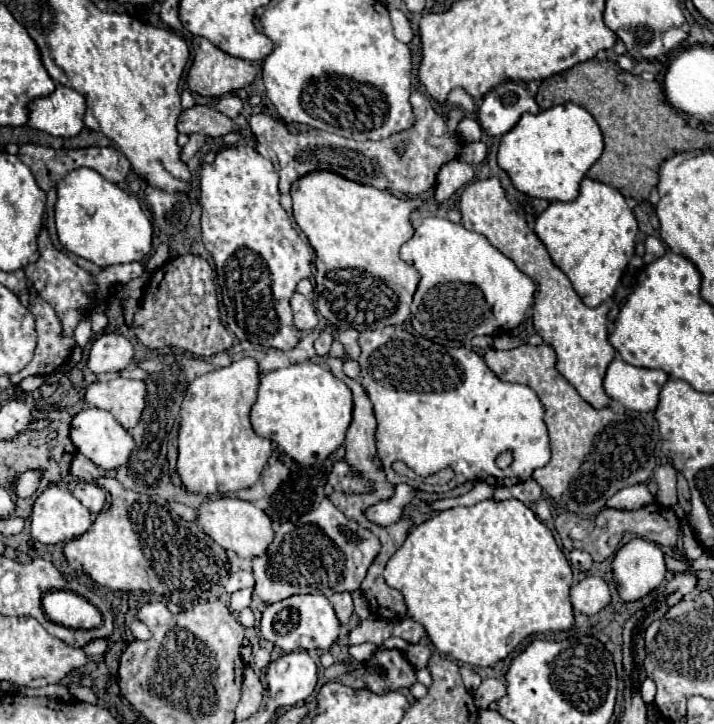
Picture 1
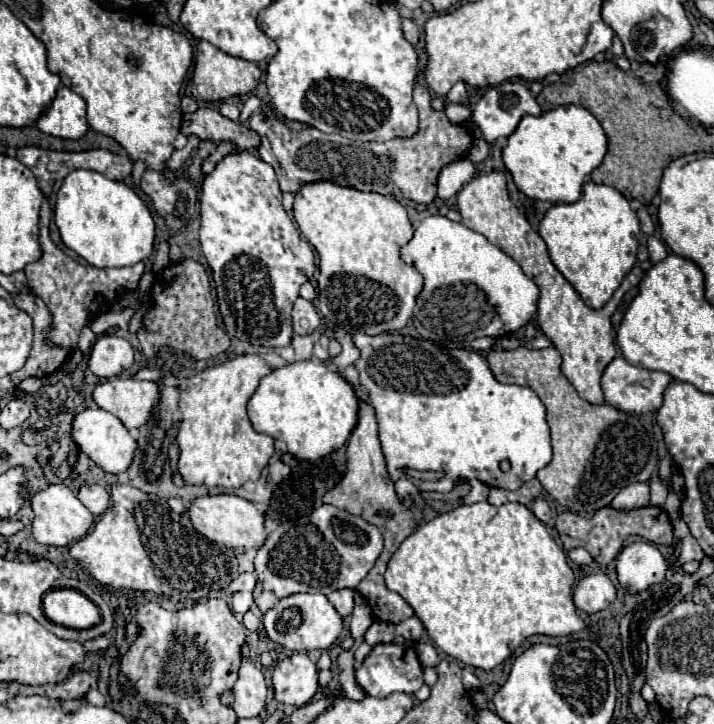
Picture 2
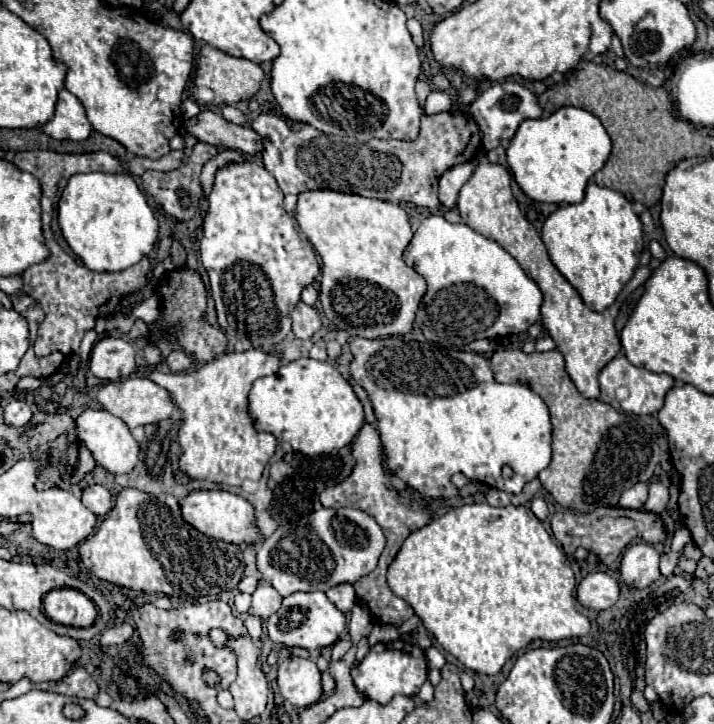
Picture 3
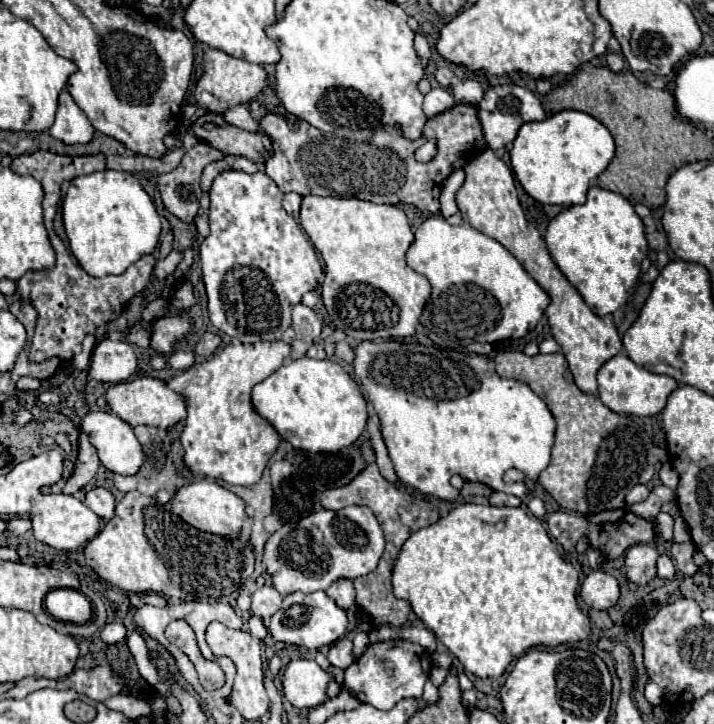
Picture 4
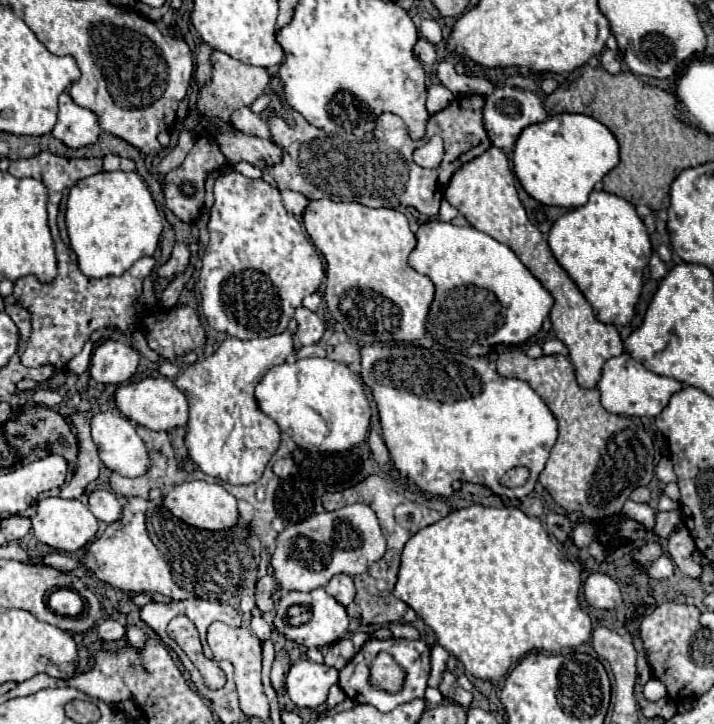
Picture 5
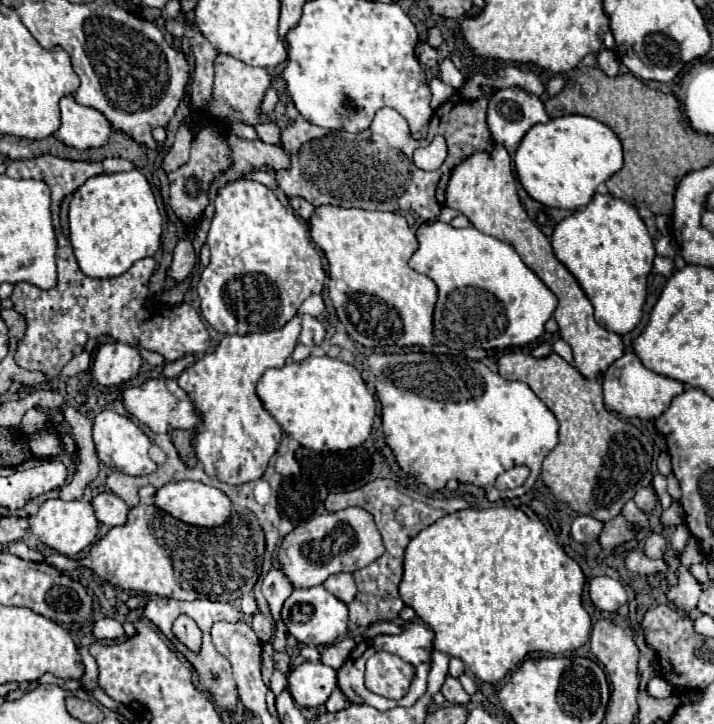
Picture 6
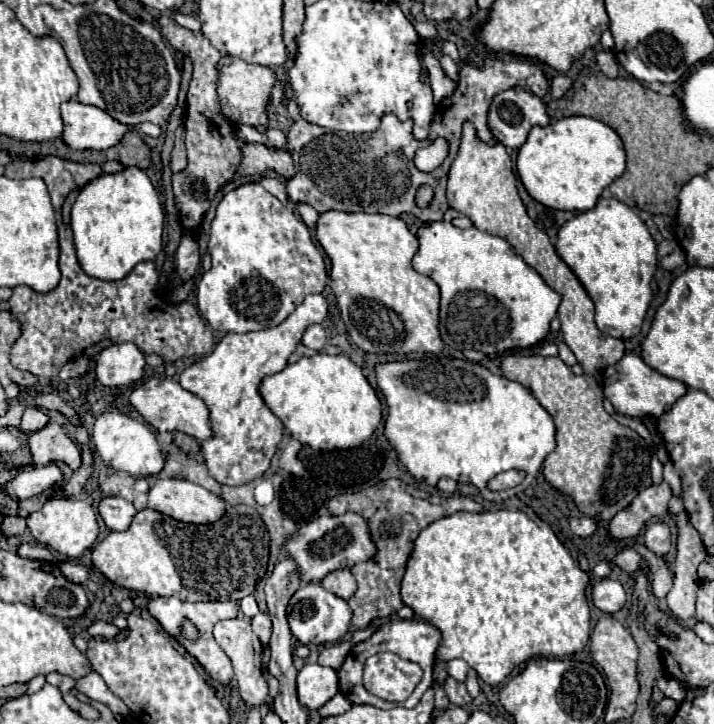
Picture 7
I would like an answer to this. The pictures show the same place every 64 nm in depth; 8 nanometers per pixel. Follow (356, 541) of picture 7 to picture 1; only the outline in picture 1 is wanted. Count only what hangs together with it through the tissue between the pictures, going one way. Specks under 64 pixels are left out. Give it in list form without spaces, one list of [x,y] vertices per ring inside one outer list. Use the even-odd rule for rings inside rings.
[[[324,498],[316,510],[304,514],[296,524],[284,522],[276,530],[274,540],[268,546],[268,550],[262,556],[256,556],[252,560],[254,578],[256,578],[254,592],[262,604],[274,604],[274,602],[280,602],[294,594],[332,596],[336,592],[354,592],[360,588],[360,582],[364,580],[364,576],[366,576],[370,564],[374,562],[374,558],[378,556],[378,552],[380,552],[378,536],[374,536],[368,528],[360,526],[358,522],[346,518],[328,498]]]

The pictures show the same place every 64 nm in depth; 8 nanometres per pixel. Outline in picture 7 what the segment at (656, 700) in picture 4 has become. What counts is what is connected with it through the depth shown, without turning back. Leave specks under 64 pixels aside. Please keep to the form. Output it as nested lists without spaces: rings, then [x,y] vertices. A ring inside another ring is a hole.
[[[660,678],[660,680],[658,680],[658,686],[660,686],[660,690],[662,690],[668,698],[676,700],[678,704],[680,704],[680,702],[684,700],[684,696],[686,696],[686,686],[684,686],[682,682],[674,680],[674,678]]]

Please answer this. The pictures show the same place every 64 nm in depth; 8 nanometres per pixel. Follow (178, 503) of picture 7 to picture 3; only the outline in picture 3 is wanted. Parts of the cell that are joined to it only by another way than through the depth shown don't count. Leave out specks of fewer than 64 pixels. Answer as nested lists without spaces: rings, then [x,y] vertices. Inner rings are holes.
[[[192,490],[188,496],[180,500],[182,516],[196,530],[212,536],[216,540],[232,542],[232,544],[252,544],[258,540],[260,530],[256,526],[254,508],[242,496],[226,492],[226,490]]]

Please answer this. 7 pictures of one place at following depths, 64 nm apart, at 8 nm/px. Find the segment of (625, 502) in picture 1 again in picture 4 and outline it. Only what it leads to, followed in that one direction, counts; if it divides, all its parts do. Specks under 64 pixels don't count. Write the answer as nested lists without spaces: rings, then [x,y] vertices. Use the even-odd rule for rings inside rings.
[[[636,484],[630,492],[628,492],[628,496],[626,496],[626,502],[628,504],[634,504],[634,502],[642,502],[642,500],[646,500],[648,498],[648,490],[646,490],[646,486],[644,484]]]

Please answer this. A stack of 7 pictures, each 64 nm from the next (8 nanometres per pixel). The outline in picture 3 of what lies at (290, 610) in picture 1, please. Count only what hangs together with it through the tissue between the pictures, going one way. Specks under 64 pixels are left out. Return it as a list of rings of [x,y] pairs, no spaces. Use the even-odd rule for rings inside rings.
[[[294,592],[282,600],[278,612],[274,612],[268,622],[266,630],[272,642],[284,646],[300,646],[300,648],[326,648],[332,646],[346,628],[346,616],[326,598],[324,592]]]

